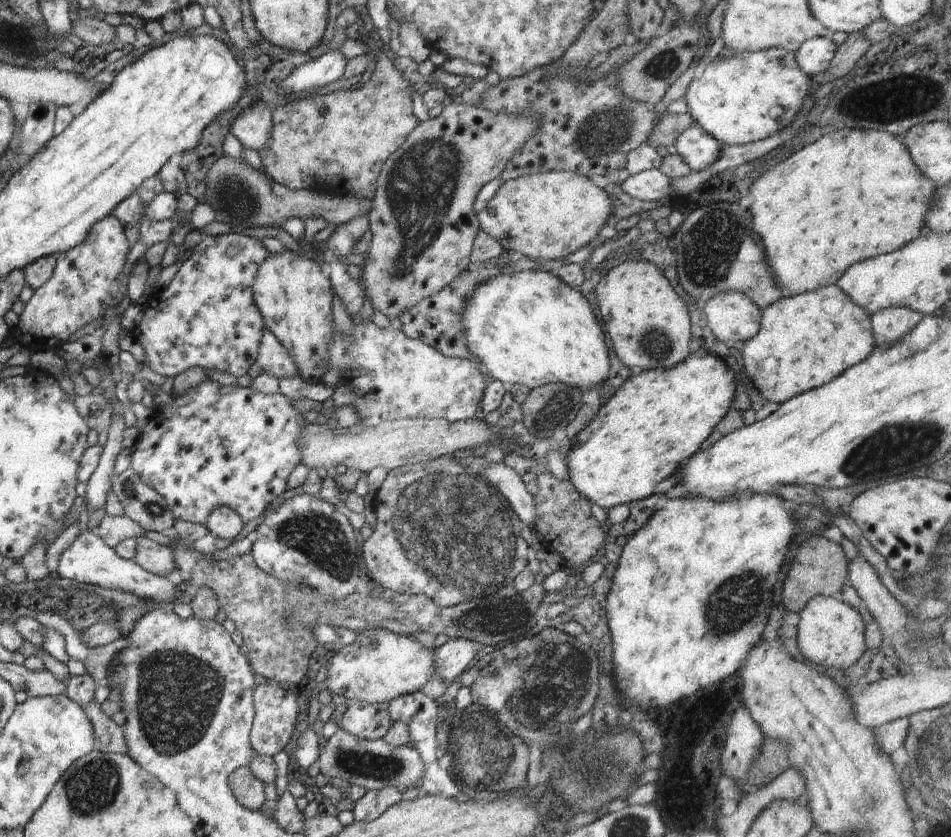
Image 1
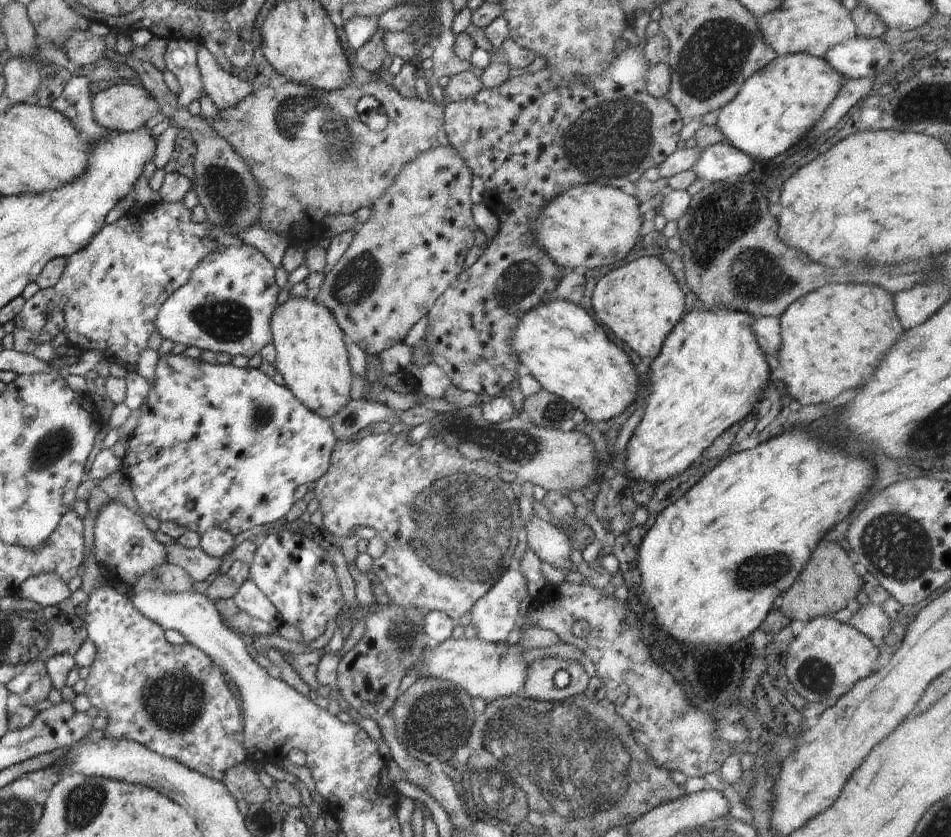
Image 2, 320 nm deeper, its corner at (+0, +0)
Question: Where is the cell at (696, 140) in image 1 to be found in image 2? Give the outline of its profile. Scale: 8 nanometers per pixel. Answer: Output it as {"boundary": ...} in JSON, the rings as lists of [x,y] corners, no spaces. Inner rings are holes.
{"boundary":[[[730,142],[699,148],[699,157],[692,170],[706,184],[746,179],[752,175],[755,160]]]}

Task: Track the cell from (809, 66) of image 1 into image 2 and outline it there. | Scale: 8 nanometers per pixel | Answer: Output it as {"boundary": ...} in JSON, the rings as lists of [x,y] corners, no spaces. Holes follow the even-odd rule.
{"boundary":[[[854,36],[841,40],[823,57],[845,78],[882,74],[890,64],[890,48],[880,37]]]}

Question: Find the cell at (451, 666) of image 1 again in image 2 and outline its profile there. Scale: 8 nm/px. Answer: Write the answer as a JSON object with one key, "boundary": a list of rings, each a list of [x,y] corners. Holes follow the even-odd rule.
{"boundary":[[[506,569],[498,582],[480,600],[477,600],[470,610],[470,626],[475,628],[477,637],[489,643],[506,642],[510,631],[518,628],[520,620],[519,606],[526,596],[527,584],[522,572]]]}

